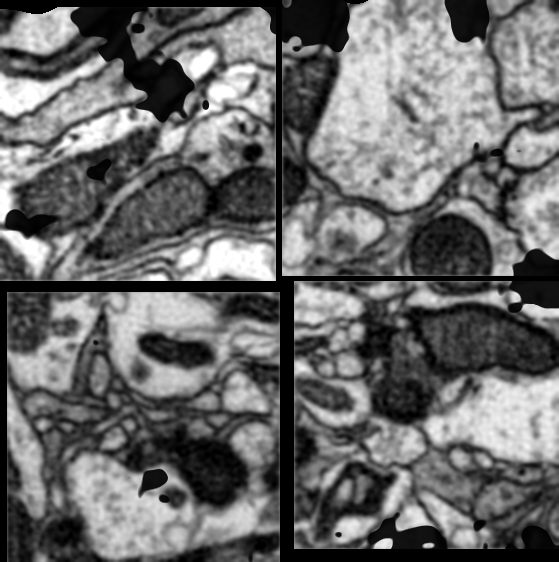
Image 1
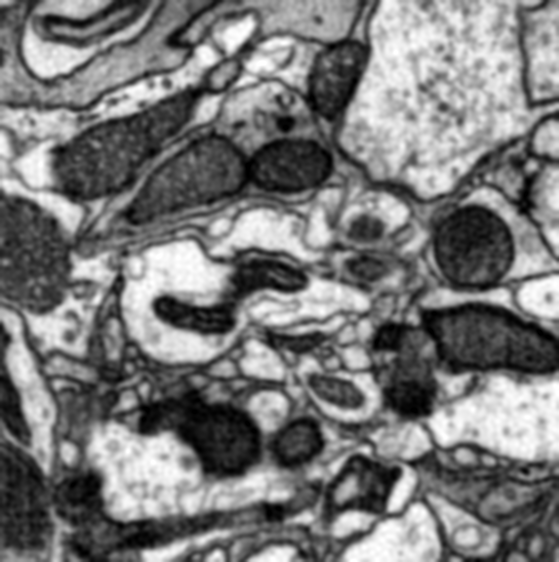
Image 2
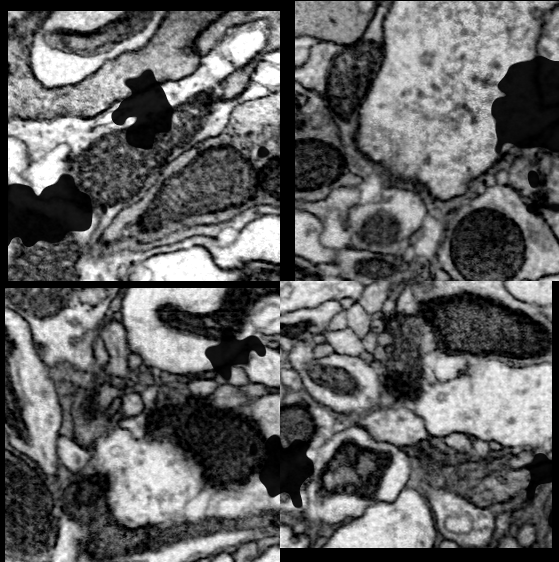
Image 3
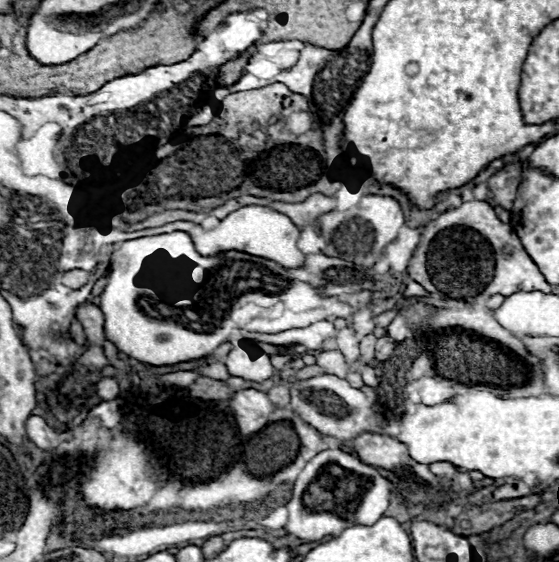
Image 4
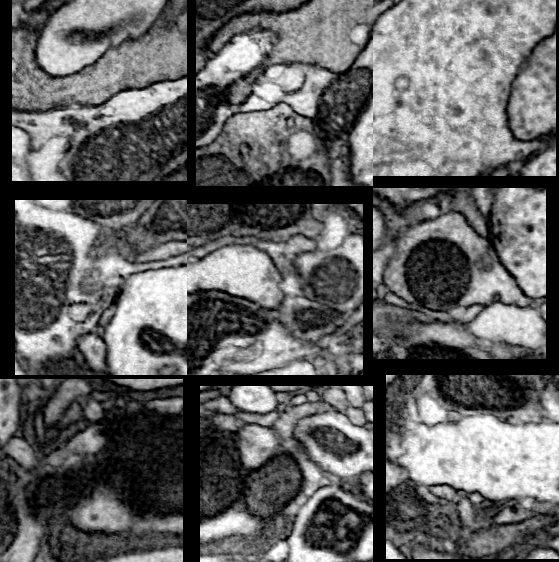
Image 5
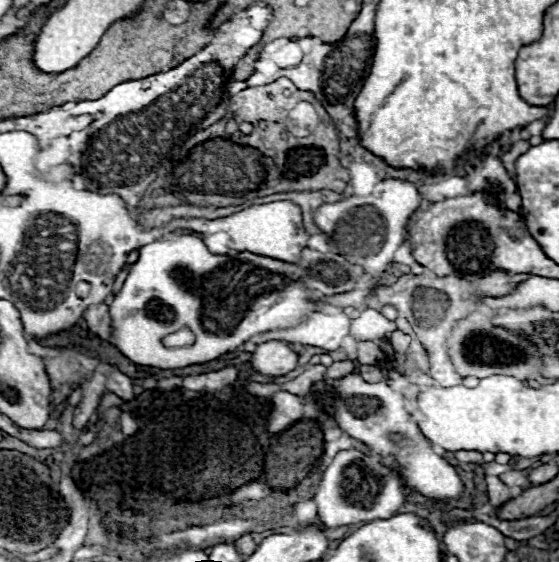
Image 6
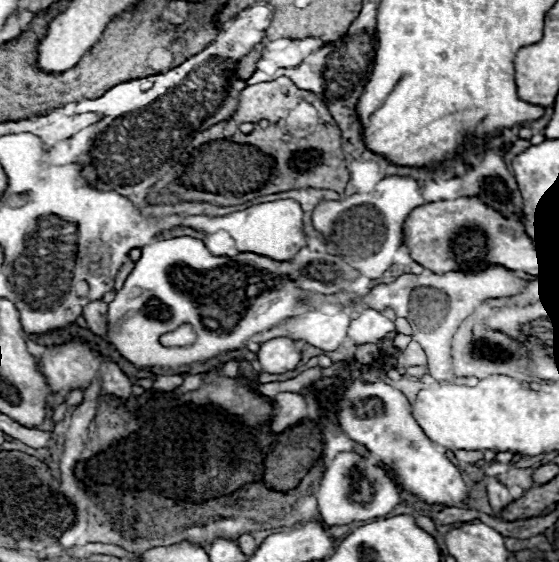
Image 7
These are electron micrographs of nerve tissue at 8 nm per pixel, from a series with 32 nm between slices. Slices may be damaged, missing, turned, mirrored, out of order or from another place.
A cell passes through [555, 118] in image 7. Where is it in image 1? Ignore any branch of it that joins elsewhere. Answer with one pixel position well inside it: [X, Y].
[527, 149]

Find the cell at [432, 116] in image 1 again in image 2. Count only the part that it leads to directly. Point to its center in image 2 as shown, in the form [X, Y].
[443, 87]

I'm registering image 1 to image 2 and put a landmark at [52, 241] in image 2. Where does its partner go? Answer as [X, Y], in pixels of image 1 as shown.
[23, 276]

